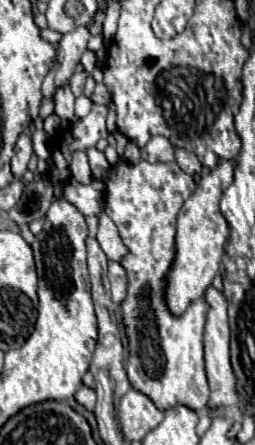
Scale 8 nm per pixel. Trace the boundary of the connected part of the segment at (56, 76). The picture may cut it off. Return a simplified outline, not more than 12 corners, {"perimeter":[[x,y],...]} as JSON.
{"perimeter":[[88,26],[62,36],[56,66],[42,84],[42,120],[54,112],[52,94],[74,74],[90,36]]}

